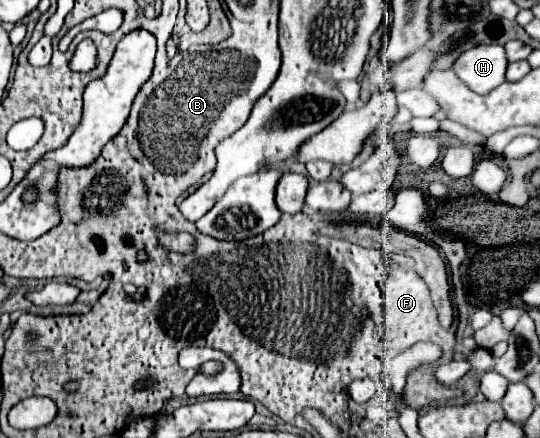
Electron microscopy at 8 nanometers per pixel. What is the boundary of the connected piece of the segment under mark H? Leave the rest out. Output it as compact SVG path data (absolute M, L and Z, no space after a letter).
M478 45L464 51L452 65L452 71L474 91L486 95L504 83L506 55L502 45Z

